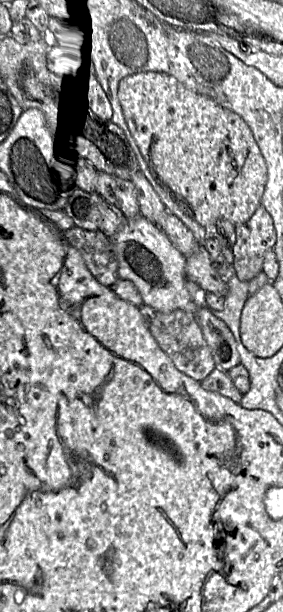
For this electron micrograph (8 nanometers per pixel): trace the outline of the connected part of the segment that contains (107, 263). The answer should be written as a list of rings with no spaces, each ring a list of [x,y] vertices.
[[[73,226],[63,232],[63,236],[79,251],[97,282],[110,287],[118,280],[115,250],[111,240],[102,231],[88,231]]]

